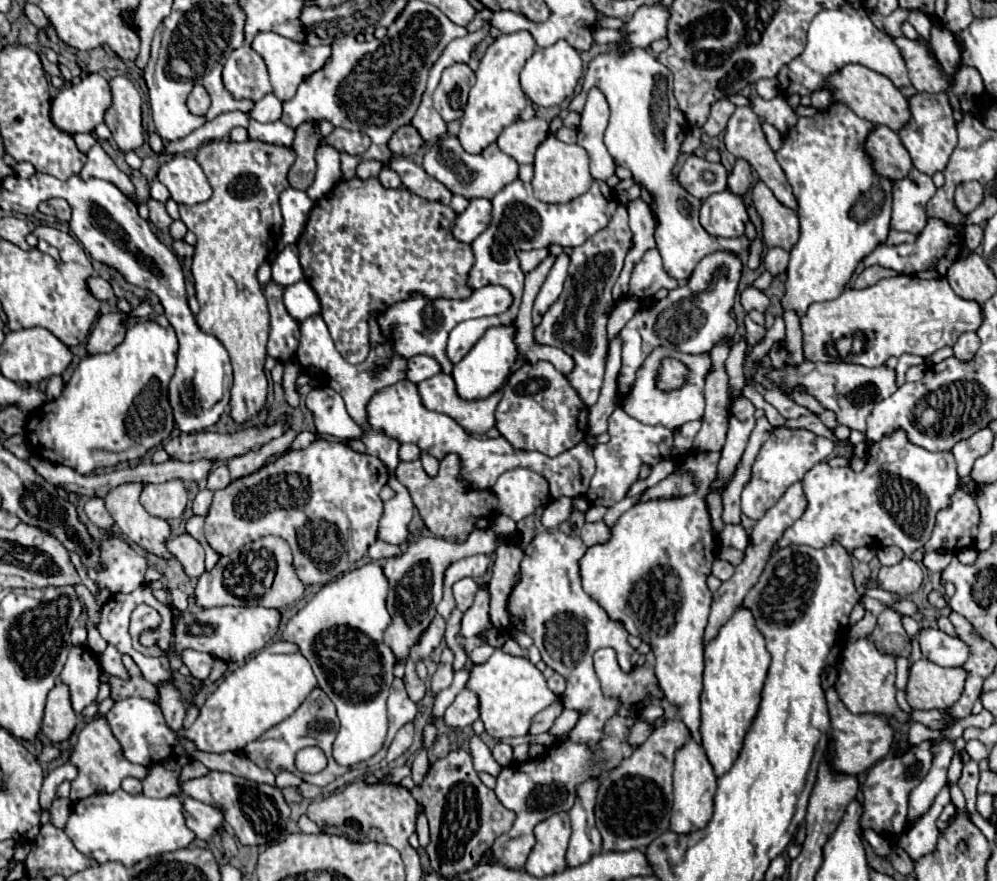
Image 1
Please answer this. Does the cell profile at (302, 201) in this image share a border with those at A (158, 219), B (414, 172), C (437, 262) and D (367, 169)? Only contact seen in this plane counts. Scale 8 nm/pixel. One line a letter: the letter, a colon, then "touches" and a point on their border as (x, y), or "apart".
A: apart
B: apart
C: touches (306, 222)
D: apart

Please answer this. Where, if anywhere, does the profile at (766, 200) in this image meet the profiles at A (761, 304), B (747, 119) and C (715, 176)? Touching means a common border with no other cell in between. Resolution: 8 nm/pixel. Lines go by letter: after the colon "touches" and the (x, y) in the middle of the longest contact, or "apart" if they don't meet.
A: apart
B: touches (775, 195)
C: apart

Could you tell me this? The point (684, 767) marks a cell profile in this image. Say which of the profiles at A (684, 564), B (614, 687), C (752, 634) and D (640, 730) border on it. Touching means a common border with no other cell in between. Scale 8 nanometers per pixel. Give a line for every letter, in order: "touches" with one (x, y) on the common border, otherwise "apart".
A: touches (695, 739)
B: apart
C: touches (708, 759)
D: apart

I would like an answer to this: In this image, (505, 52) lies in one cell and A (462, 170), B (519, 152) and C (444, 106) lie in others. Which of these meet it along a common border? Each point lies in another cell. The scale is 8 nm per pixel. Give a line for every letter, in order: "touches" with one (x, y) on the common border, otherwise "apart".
A: touches (468, 151)
B: touches (505, 127)
C: touches (468, 96)

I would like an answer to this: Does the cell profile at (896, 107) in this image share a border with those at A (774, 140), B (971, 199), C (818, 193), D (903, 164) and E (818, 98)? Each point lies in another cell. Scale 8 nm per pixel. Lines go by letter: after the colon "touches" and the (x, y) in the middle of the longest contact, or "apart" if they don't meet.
A: apart
B: apart
C: touches (855, 112)
D: touches (887, 127)
E: touches (831, 93)

